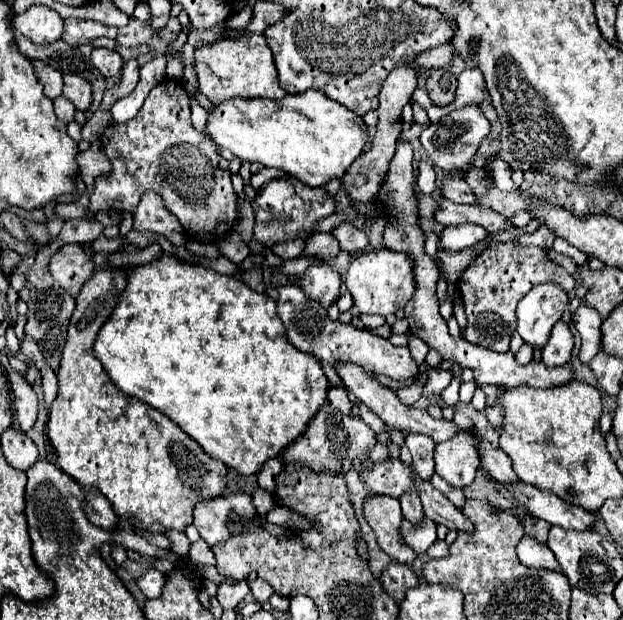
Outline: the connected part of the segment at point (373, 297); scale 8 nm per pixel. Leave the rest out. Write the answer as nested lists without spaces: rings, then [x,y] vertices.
[[[389,248],[363,252],[351,262],[345,284],[361,314],[387,316],[387,314],[395,314],[409,302],[409,298],[415,294],[415,276],[413,274],[391,274],[399,268],[413,268],[413,260],[405,252],[395,252]]]

